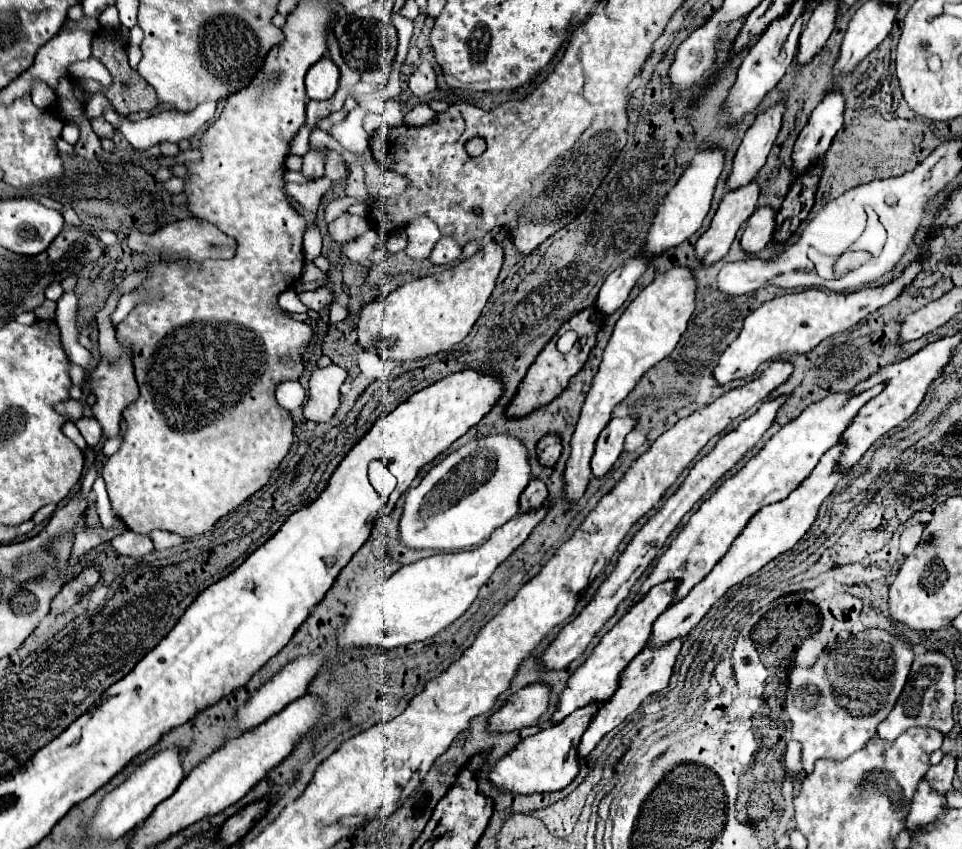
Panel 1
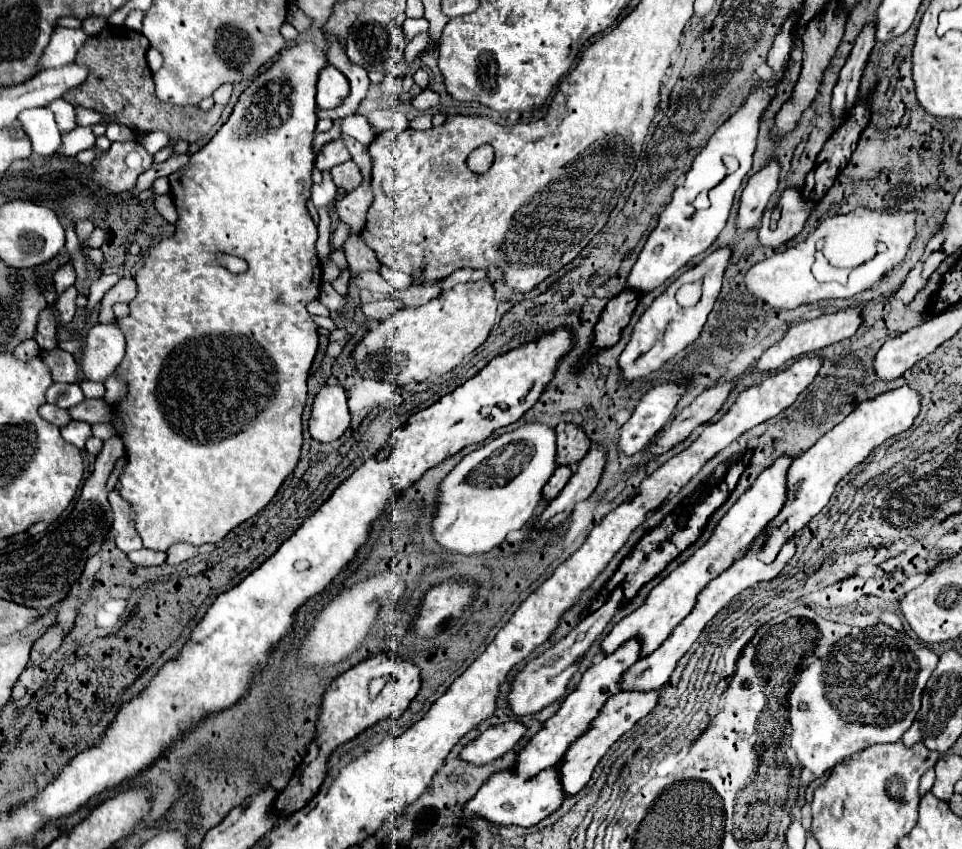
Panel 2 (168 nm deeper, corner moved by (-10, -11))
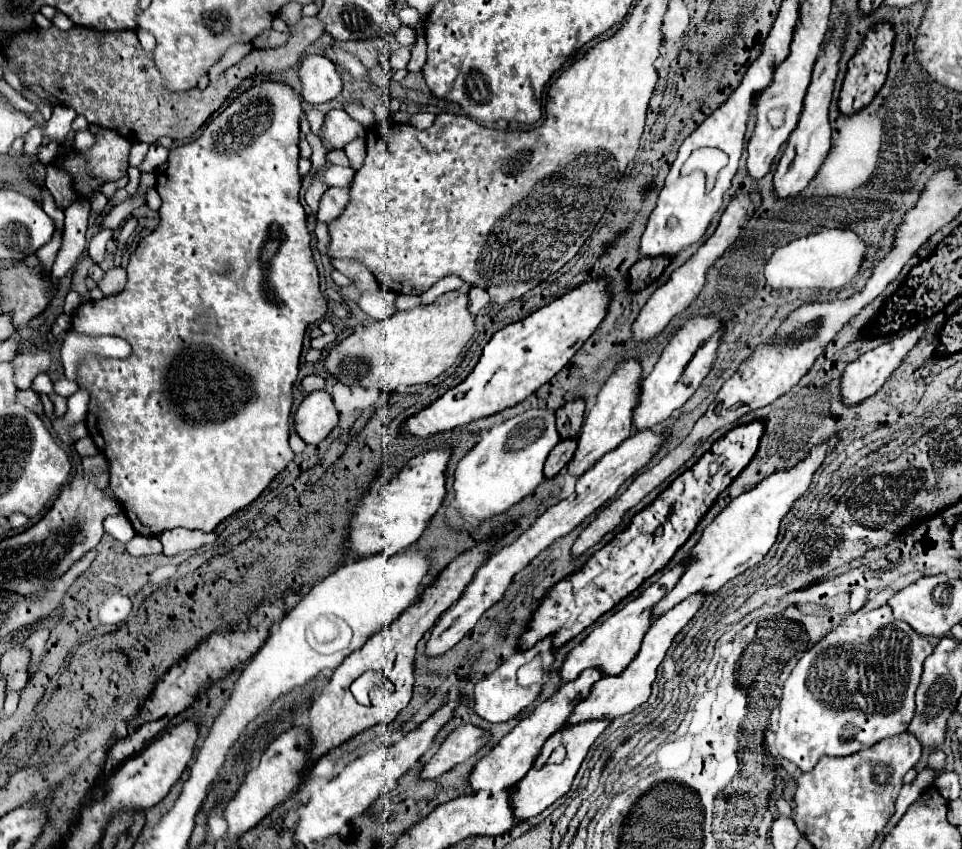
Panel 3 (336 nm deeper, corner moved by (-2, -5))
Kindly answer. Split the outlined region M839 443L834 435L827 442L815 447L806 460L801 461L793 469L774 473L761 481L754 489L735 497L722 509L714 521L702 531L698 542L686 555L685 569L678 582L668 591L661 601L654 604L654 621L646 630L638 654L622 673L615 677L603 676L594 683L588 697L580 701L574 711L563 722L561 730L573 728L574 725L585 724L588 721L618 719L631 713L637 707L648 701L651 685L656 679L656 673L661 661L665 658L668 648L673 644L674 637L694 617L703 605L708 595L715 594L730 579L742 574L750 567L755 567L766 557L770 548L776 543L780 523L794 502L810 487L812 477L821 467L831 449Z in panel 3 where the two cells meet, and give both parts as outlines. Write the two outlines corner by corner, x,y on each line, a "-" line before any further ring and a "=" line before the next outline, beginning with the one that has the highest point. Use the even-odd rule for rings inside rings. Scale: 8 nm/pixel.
834,435
827,442
815,447
809,457
801,461
798,466
769,475
754,489
729,501
722,512
714,517
714,521
702,531
694,547
688,551
688,555
683,559
685,569
682,576
679,576
671,591
654,604
653,617
661,617
663,613
667,613
678,603
695,594
708,596
717,593
730,579
763,561
776,543
782,519
790,512
794,502
808,490
812,477
821,467
825,455
838,443
839,438
=
700,593
688,597
670,609
667,613
663,613
661,617
654,618
650,628
646,630
642,644
638,650
638,654
622,673
617,674
615,677
603,676
601,679
594,683
592,690
588,697
580,701
574,711
563,722
561,730
565,728
573,728
574,725
585,724
588,721
610,720
618,719
627,713
631,713
637,707
648,701
650,697
651,685
656,679
656,673
661,661
665,658
668,648
673,644
674,637
681,631
694,617
696,612
703,605
707,596

